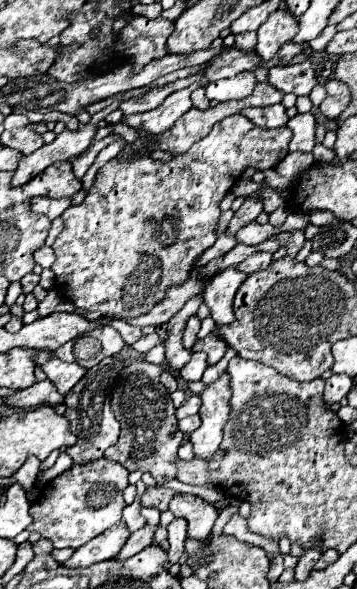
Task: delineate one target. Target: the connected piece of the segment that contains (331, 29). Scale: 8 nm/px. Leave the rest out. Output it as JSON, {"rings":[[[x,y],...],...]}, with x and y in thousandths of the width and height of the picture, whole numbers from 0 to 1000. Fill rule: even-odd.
{"rings":[[[919,44],[891,65],[880,65],[880,68],[868,68],[868,81],[880,85],[880,88],[896,88],[896,85],[908,85],[908,78],[930,68],[930,61],[941,58],[941,44]]]}

